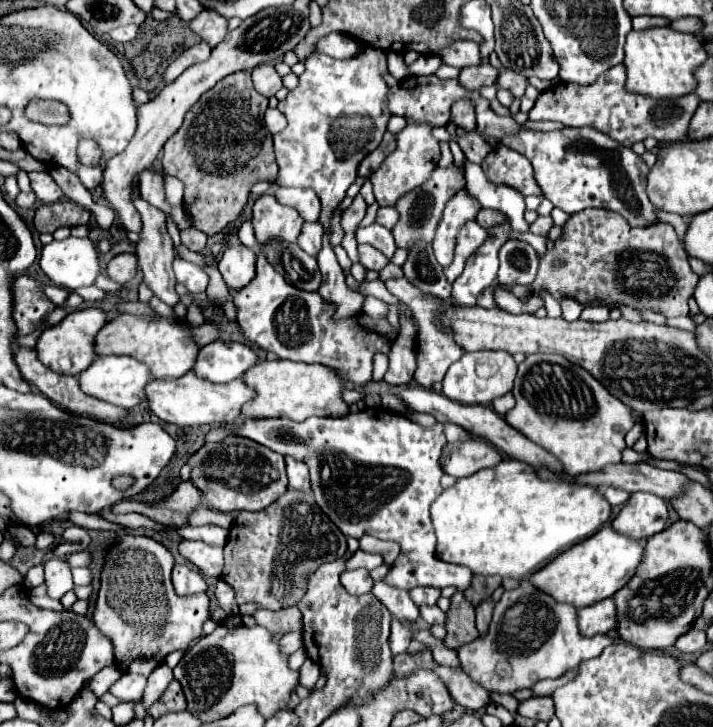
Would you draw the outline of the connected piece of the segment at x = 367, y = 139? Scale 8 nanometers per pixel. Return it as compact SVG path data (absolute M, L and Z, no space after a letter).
M366 47L352 59L334 59L330 55L314 53L304 61L304 65L306 71L298 77L298 87L278 103L278 109L288 119L288 125L284 131L274 135L274 153L280 167L276 183L280 187L304 183L304 187L310 187L318 193L322 201L318 223L324 227L322 249L316 257L322 273L322 285L318 293L326 301L338 303L336 317L350 317L362 311L364 297L348 289L344 283L344 271L336 261L334 247L330 245L330 221L334 209L346 197L348 187L354 183L360 161L380 145L388 119L392 117L392 113L386 109L386 53L374 47Z

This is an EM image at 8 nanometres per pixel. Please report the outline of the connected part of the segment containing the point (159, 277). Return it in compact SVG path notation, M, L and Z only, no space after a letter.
M136 197L134 201L134 207L136 211L142 215L142 233L140 233L140 243L136 245L136 253L138 253L138 263L140 263L140 269L144 273L144 283L152 289L152 293L164 301L166 305L174 307L180 297L176 295L174 291L174 283L176 283L176 277L174 277L174 269L172 269L172 261L174 261L174 249L172 249L172 239L170 235L166 233L166 217L160 209L152 207L148 201Z

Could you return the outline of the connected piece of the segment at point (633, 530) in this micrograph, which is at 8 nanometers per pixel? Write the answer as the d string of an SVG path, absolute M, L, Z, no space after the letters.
M632 493L610 527L630 539L648 539L660 533L668 519L668 507L662 497L654 493Z

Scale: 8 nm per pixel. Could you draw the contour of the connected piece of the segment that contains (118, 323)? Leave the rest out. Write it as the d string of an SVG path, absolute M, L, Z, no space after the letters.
M126 313L118 315L110 323L106 323L102 331L98 331L94 349L98 349L98 355L128 355L144 361L154 379L176 379L192 369L200 347L190 341L190 331L180 321L164 317L136 317Z

